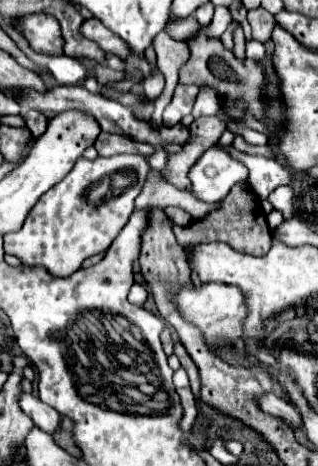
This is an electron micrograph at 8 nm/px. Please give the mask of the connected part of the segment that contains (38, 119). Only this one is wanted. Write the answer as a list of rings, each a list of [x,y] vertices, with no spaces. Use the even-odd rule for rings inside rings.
[[[28,111],[26,115],[22,115],[22,119],[26,121],[26,127],[32,131],[34,137],[38,137],[40,133],[46,131],[48,119],[46,119],[46,115],[42,115],[40,111]]]

